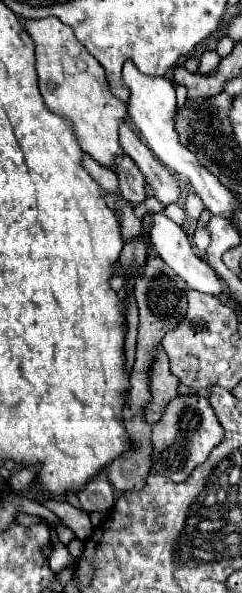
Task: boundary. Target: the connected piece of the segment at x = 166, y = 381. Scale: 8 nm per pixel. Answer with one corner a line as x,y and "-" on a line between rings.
158,351
158,357
154,357
154,365
150,365
150,403
146,405
146,409
142,409
148,425
154,425
160,419
168,401
178,395
178,383
178,377
174,377
170,371
166,353

